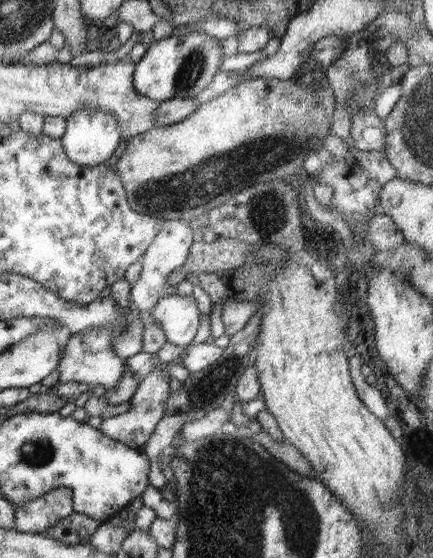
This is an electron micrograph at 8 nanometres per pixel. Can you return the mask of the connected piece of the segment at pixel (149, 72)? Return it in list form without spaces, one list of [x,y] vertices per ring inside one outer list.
[[[187,27],[188,33],[184,37],[176,34],[166,37],[160,41],[154,41],[138,63],[135,64],[134,71],[134,90],[142,97],[147,97],[152,101],[163,102],[169,99],[186,99],[198,95],[204,90],[220,72],[220,63],[224,61],[222,54],[222,44],[220,40],[214,39],[210,35],[206,35],[204,31],[195,32],[194,27]]]

